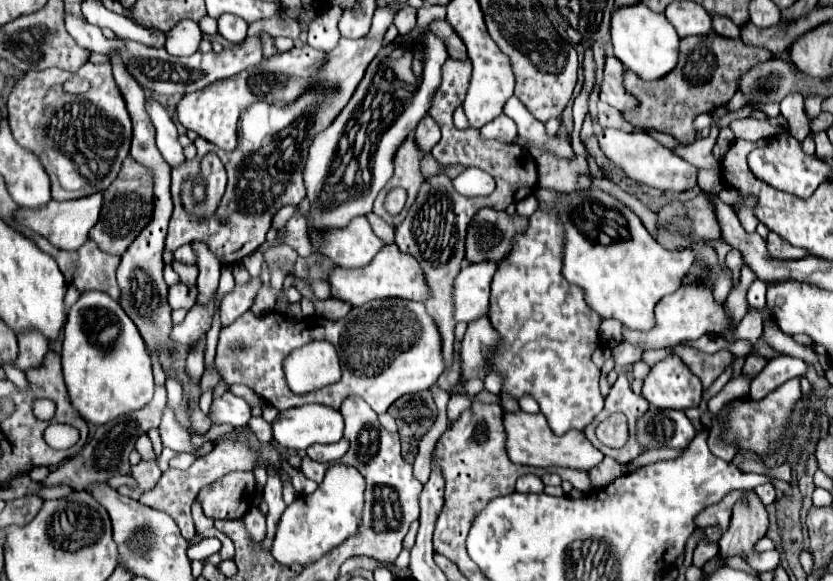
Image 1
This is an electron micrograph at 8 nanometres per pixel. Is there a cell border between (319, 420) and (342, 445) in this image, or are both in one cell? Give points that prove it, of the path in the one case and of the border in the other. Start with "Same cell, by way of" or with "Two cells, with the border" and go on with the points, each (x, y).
Two cells, with the border (306, 450), (307, 448), (309, 448), (309, 446), (318, 443), (327, 445), (339, 442), (339, 440), (341, 440), (341, 438), (344, 437)

